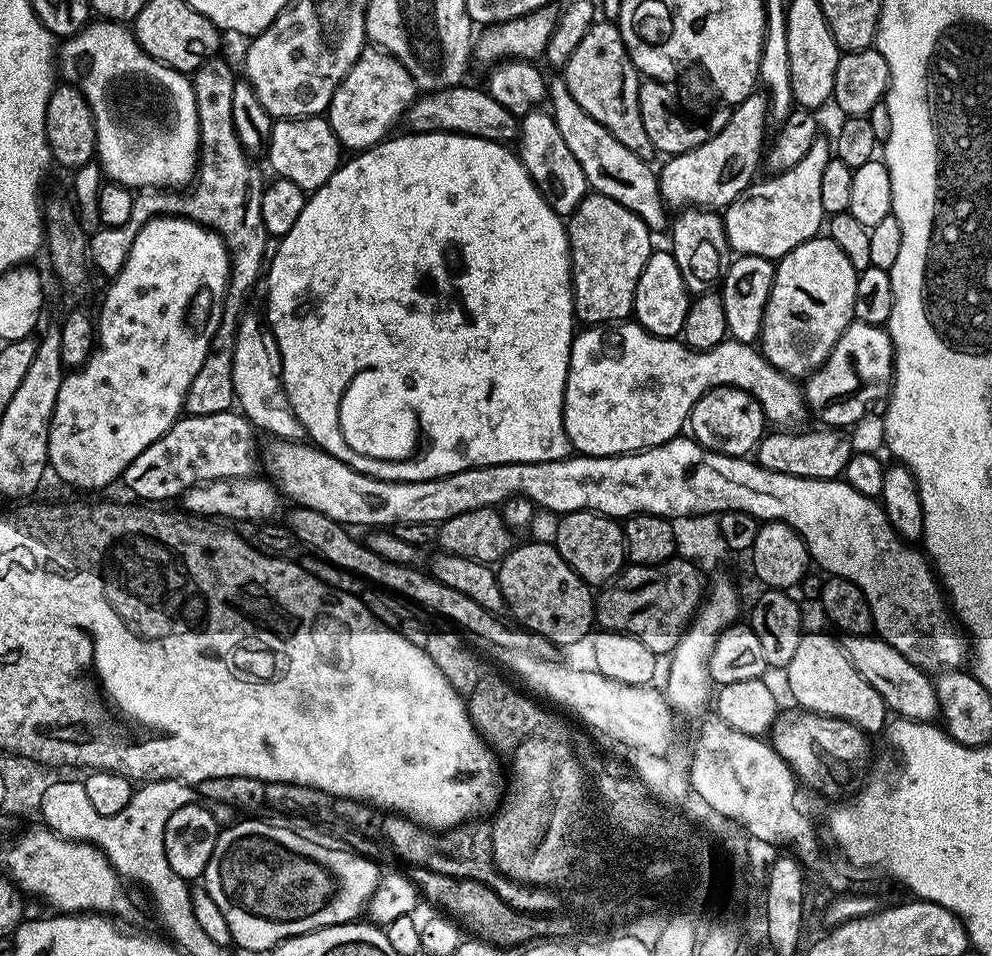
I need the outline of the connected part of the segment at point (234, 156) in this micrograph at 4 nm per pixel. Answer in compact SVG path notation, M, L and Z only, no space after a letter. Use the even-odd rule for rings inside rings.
M213 58L206 61L202 67L197 68L191 77L192 89L196 95L196 105L198 106L198 122L200 123L200 159L198 161L198 171L191 185L189 196L180 196L176 190L144 190L133 199L130 206L130 218L120 227L101 227L89 237L89 255L91 257L100 256L98 264L101 272L106 278L116 276L120 272L125 260L128 257L134 239L138 236L138 231L146 222L150 222L155 216L165 214L183 214L199 224L207 224L212 231L219 234L228 247L230 257L230 271L228 273L228 293L224 298L224 310L222 322L212 339L211 350L207 354L206 362L202 369L191 383L187 398L184 400L185 413L191 416L201 416L202 414L216 414L229 411L235 405L233 394L233 354L234 342L237 340L237 326L240 321L242 309L250 289L256 283L261 283L262 273L266 268L266 257L270 252L270 237L266 226L262 222L262 194L266 187L266 180L260 177L260 172L256 169L253 157L242 146L238 134L234 128L234 110L232 109L232 95L234 86L238 79L237 73L232 73L232 68L221 58Z

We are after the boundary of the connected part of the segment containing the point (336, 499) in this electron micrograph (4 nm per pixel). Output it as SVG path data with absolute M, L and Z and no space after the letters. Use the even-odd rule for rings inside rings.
M681 434L672 440L667 440L665 444L659 444L653 448L645 448L642 452L633 452L623 456L586 456L583 454L572 454L562 460L551 460L550 462L526 462L525 464L495 464L494 466L482 466L481 468L471 468L470 470L462 470L458 474L450 474L442 478L434 478L433 480L423 480L422 482L402 482L401 480L379 480L373 476L362 474L358 470L354 470L350 466L346 466L346 462L342 462L338 458L334 458L330 453L322 451L321 448L313 446L308 442L298 440L278 440L275 438L267 441L269 444L262 448L262 468L265 468L267 475L270 477L272 484L285 497L288 496L292 500L300 503L301 509L309 508L324 514L326 518L333 519L334 522L343 526L351 526L356 528L364 528L363 530L375 530L381 526L395 526L405 524L406 522L426 522L427 524L435 524L437 526L444 523L445 520L454 518L458 514L466 514L470 510L478 510L479 508L496 508L503 505L509 496L524 496L527 500L532 501L537 509L548 512L556 512L555 514L563 514L566 512L601 512L604 516L613 518L627 518L629 516L667 516L675 518L677 516L713 516L722 512L741 512L742 514L750 514L755 520L761 522L775 522L778 524L788 524L800 535L804 540L804 545L808 548L808 555L813 561L816 560L825 568L823 571L829 577L849 580L858 586L858 590L862 590L862 594L866 594L866 602L870 602L870 614L872 615L872 626L875 635L881 640L887 642L890 646L894 646L894 650L898 650L898 654L902 654L906 658L910 658L910 662L914 662L914 666L923 668L929 674L939 673L941 670L960 670L969 663L970 660L970 640L966 635L963 627L958 623L947 599L942 591L942 585L934 571L933 565L930 563L929 557L925 555L919 547L913 546L911 543L905 542L897 536L895 530L890 526L890 522L886 518L883 508L873 497L866 494L858 494L858 490L854 490L850 485L845 484L843 479L835 480L803 480L797 476L790 474L778 474L774 470L766 470L762 465L756 463L755 459L745 458L743 456L727 456L721 452L711 452L708 448L703 448L697 440L689 438L687 435Z

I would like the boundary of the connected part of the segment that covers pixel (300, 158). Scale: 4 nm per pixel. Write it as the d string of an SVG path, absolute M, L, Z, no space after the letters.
M323 115L277 119L268 139L267 156L269 166L279 179L294 182L294 186L303 188L308 194L321 188L342 163L340 139Z

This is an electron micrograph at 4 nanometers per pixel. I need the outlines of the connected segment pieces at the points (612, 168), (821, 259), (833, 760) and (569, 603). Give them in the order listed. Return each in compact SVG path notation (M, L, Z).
M549 75L545 84L548 88L546 98L555 118L555 126L586 174L589 187L626 206L647 225L650 232L658 234L662 229L665 231L668 226L668 212L660 196L659 177L654 170L652 172L648 168L648 162L632 150L627 150L600 122L596 122L582 110L582 106L570 94L563 75Z
M818 234L812 240L802 242L802 246L780 257L776 264L774 286L770 290L758 341L758 347L764 357L779 372L785 372L793 378L804 378L823 366L830 350L854 319L854 290L857 275L856 268L850 266L850 258L846 258L846 254L842 254L842 250L838 250L838 246L834 246L834 242L824 234Z
M795 710L777 715L770 729L770 743L782 759L792 767L793 772L801 781L804 780L812 788L821 788L828 796L836 796L843 786L844 780L848 780L859 768L864 768L868 764L868 740L869 737L858 726L854 726L845 720L830 718L829 716L819 716L813 712Z
M517 543L512 551L499 561L496 577L507 611L512 611L520 619L517 621L529 632L543 636L557 646L563 646L576 644L584 635L587 637L593 631L593 589L565 562L562 554L558 554L555 543Z

